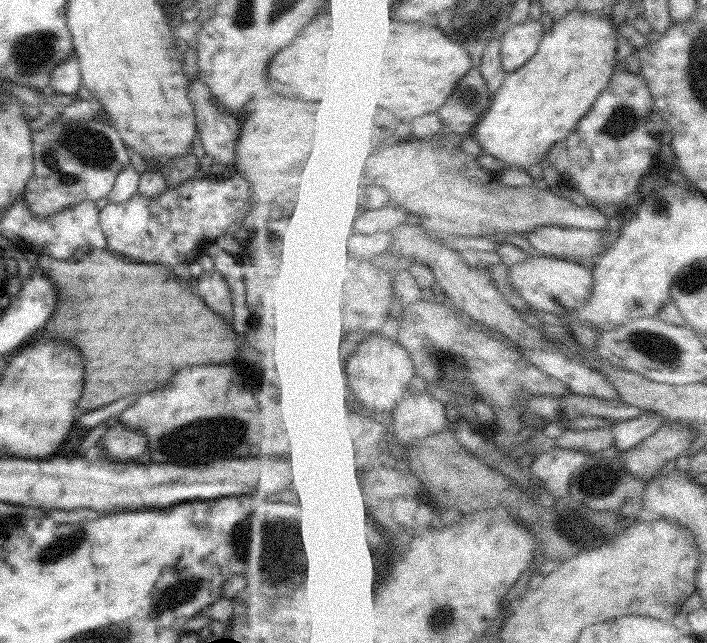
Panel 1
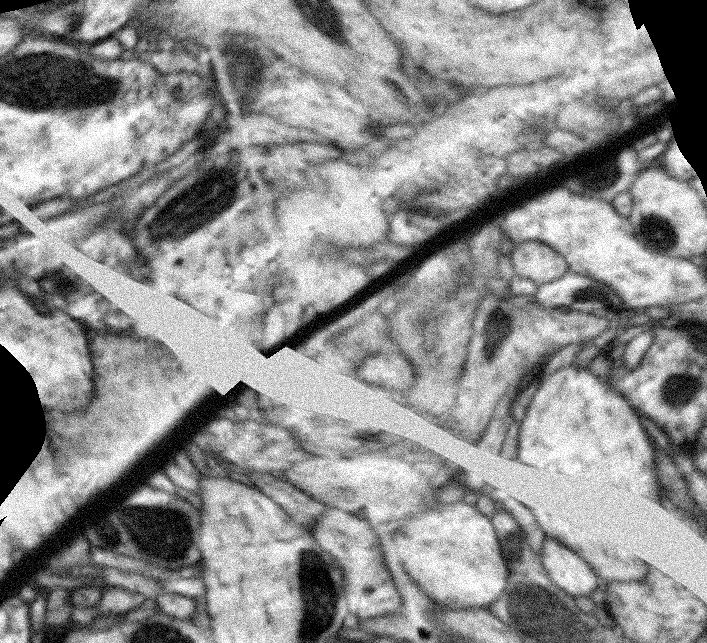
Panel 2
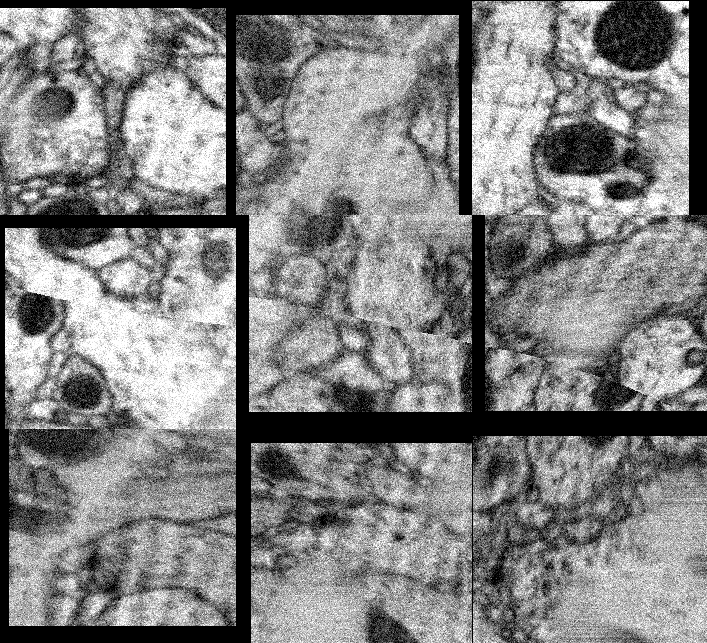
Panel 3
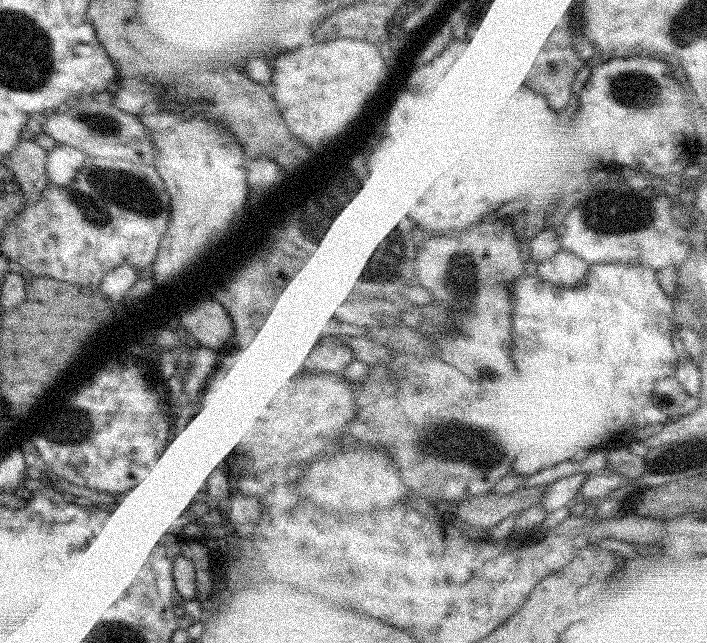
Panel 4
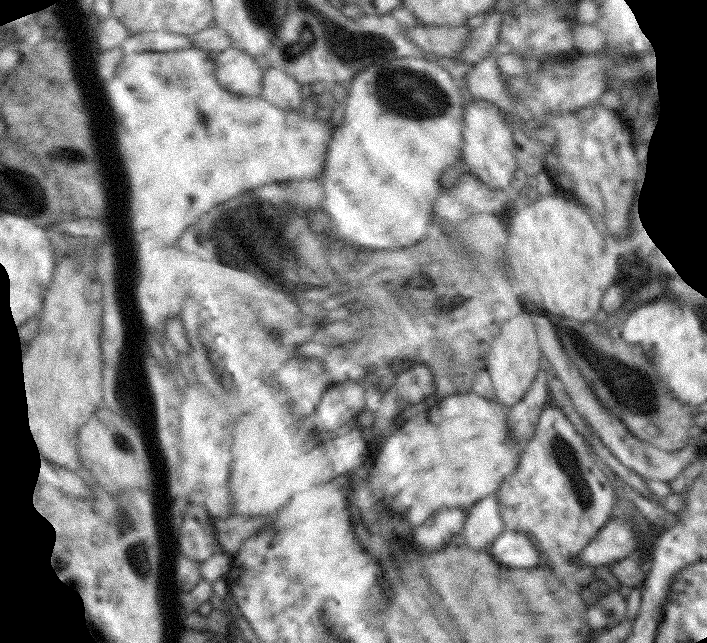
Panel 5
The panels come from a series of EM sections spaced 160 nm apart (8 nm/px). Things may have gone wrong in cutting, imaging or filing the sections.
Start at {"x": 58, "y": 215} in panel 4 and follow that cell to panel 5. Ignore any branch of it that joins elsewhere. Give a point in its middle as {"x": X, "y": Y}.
{"x": 561, "y": 492}

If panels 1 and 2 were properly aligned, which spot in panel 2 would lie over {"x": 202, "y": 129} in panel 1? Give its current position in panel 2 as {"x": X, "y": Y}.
{"x": 300, "y": 527}

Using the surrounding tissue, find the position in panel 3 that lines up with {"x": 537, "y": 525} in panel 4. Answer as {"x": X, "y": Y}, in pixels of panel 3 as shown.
{"x": 222, "y": 490}

